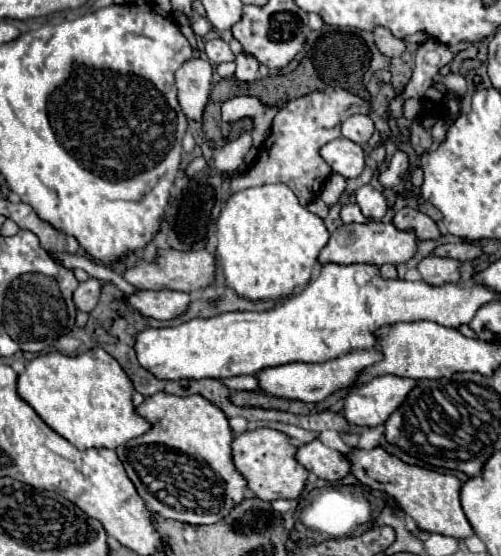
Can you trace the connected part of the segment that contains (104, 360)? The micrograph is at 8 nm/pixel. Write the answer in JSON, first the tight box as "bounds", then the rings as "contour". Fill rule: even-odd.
{"bounds":[17,347,151,449],"contour":[[[101,347],[79,355],[63,355],[53,351],[31,359],[25,365],[25,371],[17,377],[17,393],[55,433],[63,435],[79,449],[115,449],[117,445],[143,435],[151,427],[135,413],[131,403],[133,385],[129,377]]]}

